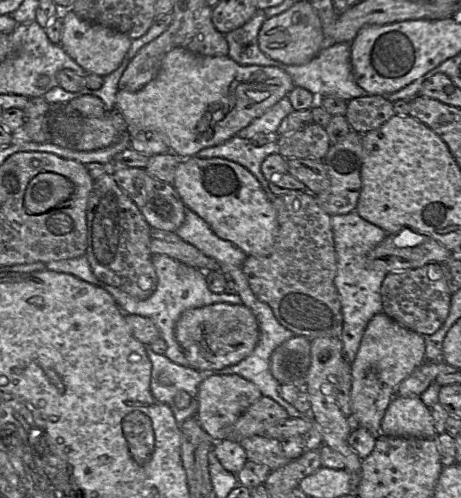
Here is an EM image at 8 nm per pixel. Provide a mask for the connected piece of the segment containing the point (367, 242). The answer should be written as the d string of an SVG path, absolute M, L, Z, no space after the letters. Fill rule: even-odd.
M356 211L331 215L331 225L337 266L334 283L339 294L343 316L341 340L344 356L349 363L352 363L368 322L374 315L383 312L381 285L386 272L367 268L367 256L385 239L387 233L382 228L363 219Z

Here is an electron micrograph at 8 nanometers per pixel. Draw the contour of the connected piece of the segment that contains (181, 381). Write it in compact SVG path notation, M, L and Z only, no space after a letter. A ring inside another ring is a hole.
M149 345L146 354L151 362L150 391L153 397L169 406L177 424L180 425L188 418L196 418L198 410L198 386L214 371L197 371L189 366L182 366L169 360L164 354L153 352ZM177 391L186 391L191 396L191 403L185 409L175 407L173 397Z

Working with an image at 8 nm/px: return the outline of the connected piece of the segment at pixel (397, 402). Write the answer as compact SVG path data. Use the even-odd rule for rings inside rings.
M395 396L383 416L381 433L432 439L437 435L429 407L419 396Z

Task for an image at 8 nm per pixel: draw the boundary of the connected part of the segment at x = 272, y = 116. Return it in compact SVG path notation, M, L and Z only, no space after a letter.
M286 96L241 129L236 136L250 140L258 133L276 134L281 121L293 111L290 100Z

